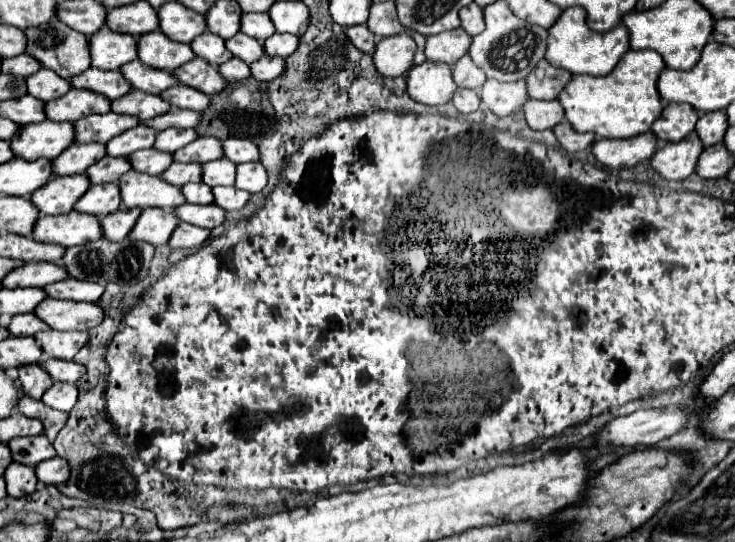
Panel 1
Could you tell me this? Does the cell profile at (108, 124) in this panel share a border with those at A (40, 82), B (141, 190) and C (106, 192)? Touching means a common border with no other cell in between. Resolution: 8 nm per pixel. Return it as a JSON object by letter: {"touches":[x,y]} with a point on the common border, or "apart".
{"A":"apart","B":"apart","C":"apart"}

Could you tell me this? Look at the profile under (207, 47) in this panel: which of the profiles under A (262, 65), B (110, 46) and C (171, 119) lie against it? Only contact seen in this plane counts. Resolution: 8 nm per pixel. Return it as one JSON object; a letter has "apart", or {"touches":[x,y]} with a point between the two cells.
{"A":"apart","B":"apart","C":"apart"}

